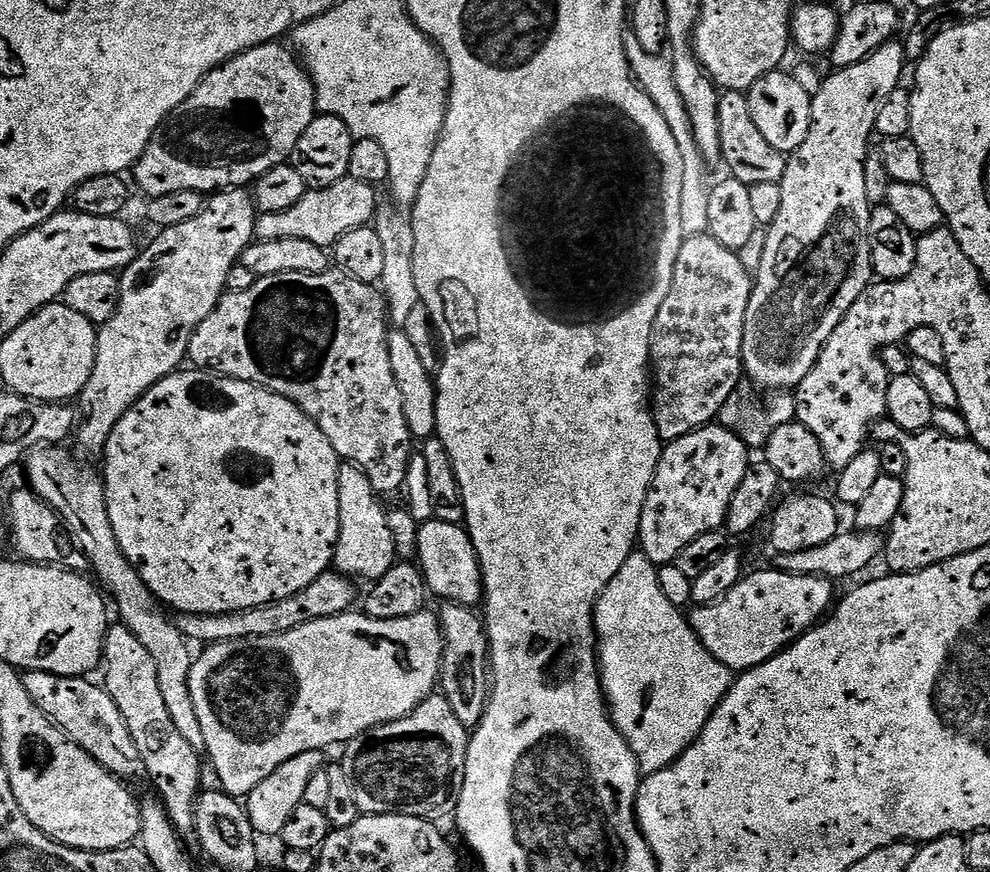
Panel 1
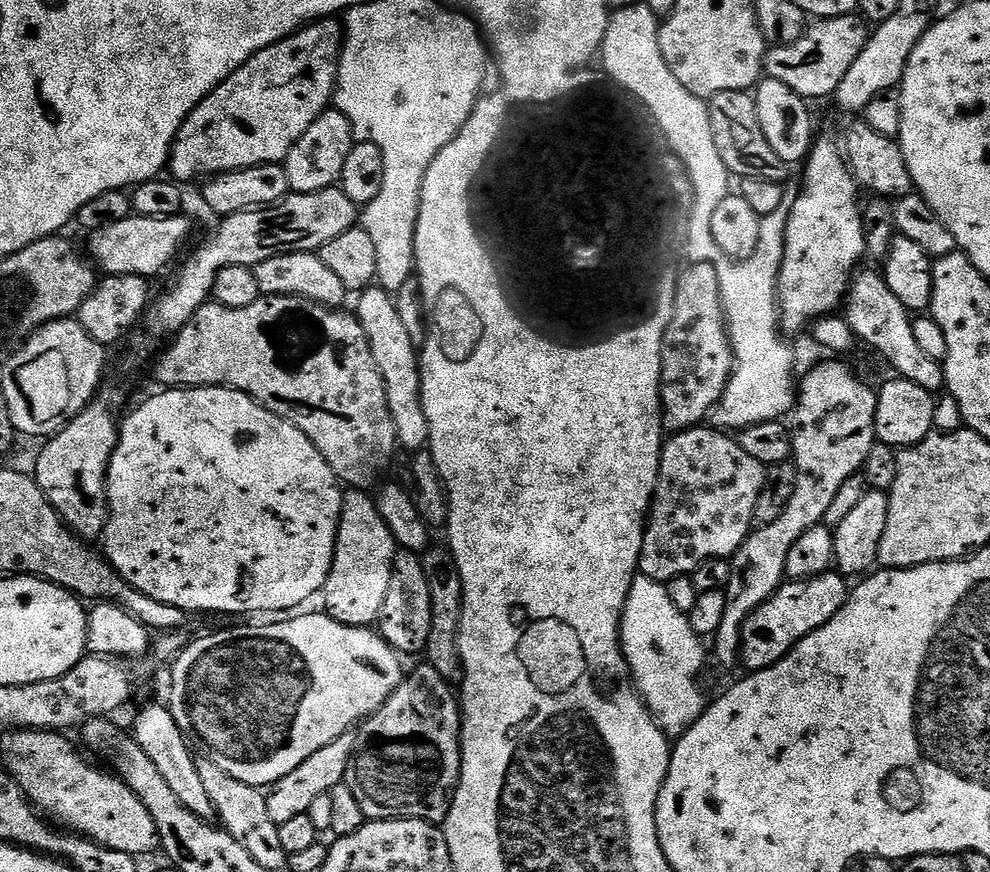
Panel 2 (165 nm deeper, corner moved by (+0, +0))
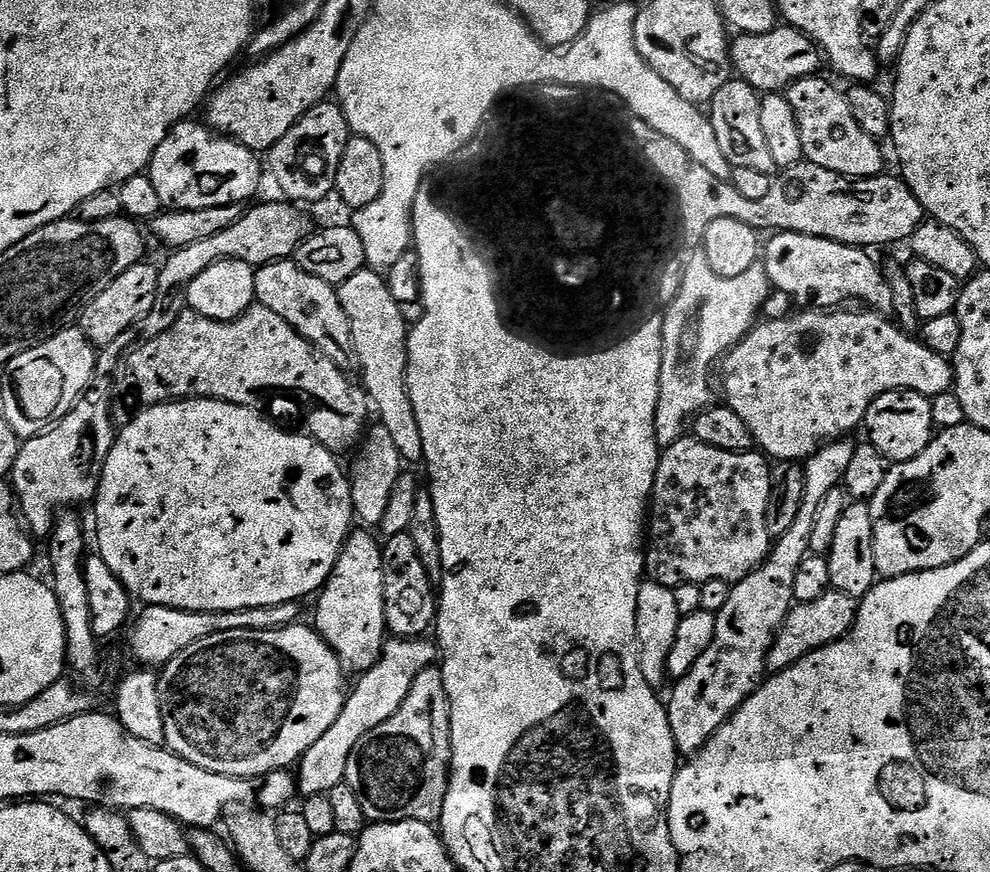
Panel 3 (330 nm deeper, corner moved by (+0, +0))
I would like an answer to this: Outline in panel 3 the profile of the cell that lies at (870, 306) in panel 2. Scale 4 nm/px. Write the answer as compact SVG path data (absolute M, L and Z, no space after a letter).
M777 232L772 240L763 245L762 263L771 287L777 292L785 292L801 309L836 310L843 300L865 300L865 305L882 305L889 299L888 281L885 280L881 265L871 260L869 253L863 248L855 248L849 244L839 244L833 240L817 236L803 236L797 232Z

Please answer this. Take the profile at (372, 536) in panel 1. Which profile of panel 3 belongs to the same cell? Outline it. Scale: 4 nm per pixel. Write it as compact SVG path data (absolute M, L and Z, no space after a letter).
M368 530L353 531L340 552L339 561L336 564L332 577L324 583L318 593L320 601L316 604L316 621L314 627L320 633L325 642L333 648L340 663L345 669L356 671L356 674L363 674L373 668L380 661L380 654L384 651L388 623L386 622L386 610L384 609L384 579L382 578L382 558L384 550L381 541L375 540L373 534Z

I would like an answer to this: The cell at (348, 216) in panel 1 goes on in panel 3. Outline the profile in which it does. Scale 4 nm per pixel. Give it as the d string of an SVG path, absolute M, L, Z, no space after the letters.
M292 202L279 203L260 204L249 212L247 209L238 223L218 235L196 242L194 246L175 249L169 255L172 257L160 268L156 301L150 314L140 321L138 332L136 328L126 330L114 338L114 342L99 349L96 375L72 413L40 436L29 436L21 443L20 453L10 473L10 483L18 501L19 515L33 537L51 537L61 513L75 509L72 508L75 504L95 501L106 458L118 435L117 429L112 429L112 379L119 368L121 371L122 357L137 343L136 335L140 332L139 339L147 342L170 330L185 307L190 282L194 282L194 278L198 278L206 266L214 266L214 262L223 260L241 260L253 266L270 264L273 260L287 260L308 239L308 220L296 209L299 207Z

